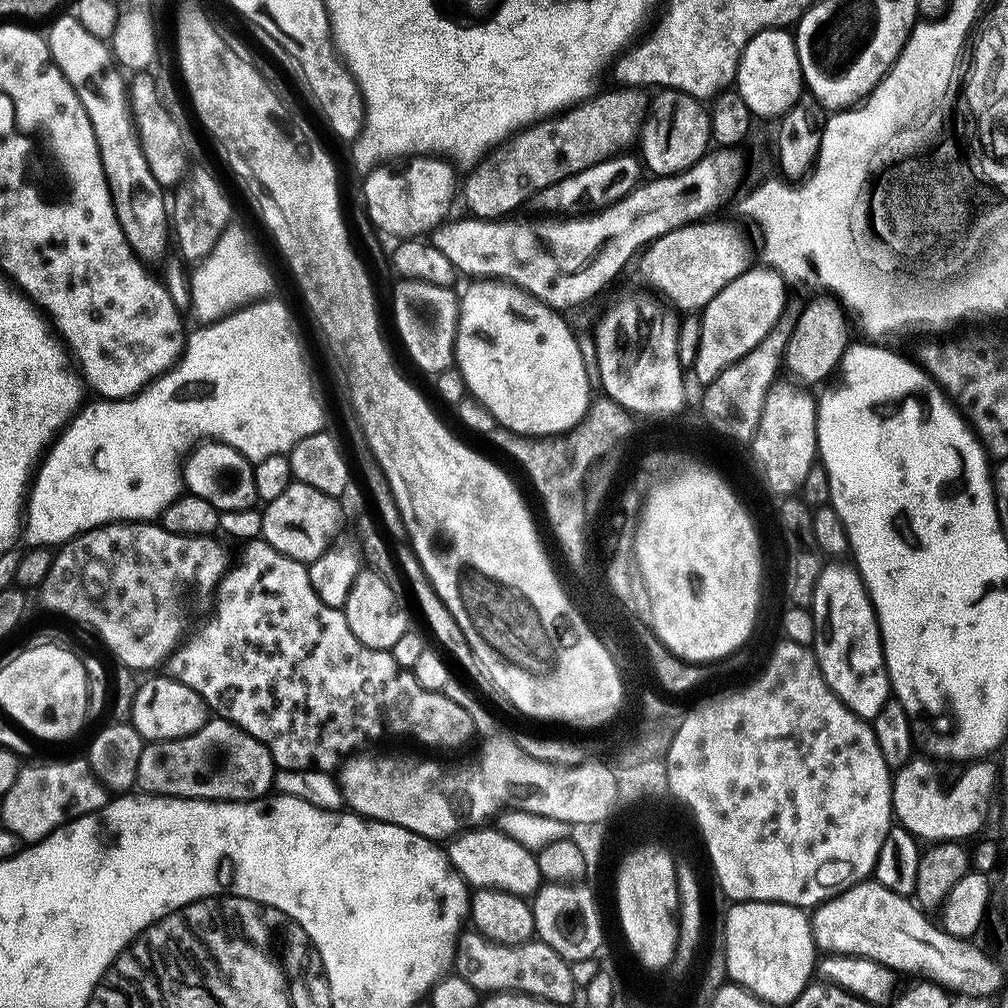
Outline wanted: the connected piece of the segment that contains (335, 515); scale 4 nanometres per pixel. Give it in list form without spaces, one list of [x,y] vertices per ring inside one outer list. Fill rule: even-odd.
[[[291,482],[291,484],[286,486],[286,490],[278,495],[278,498],[274,498],[273,501],[263,505],[262,539],[265,544],[270,545],[274,550],[278,550],[298,562],[310,565],[322,553],[333,547],[335,540],[332,539],[340,532],[340,508],[342,512],[342,504],[340,503],[341,501],[337,497],[330,494],[322,494],[322,490],[314,490],[314,486]]]

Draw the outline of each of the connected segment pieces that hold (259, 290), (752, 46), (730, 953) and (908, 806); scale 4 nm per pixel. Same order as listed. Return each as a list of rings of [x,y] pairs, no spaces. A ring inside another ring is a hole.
[[[228,226],[208,256],[201,259],[190,272],[192,307],[194,316],[200,322],[215,322],[246,308],[257,300],[263,300],[272,288],[272,272],[264,265],[262,257],[256,253],[252,240],[240,228]]]
[[[767,28],[765,32],[758,33],[742,54],[734,88],[742,102],[750,106],[753,117],[779,118],[789,112],[802,95],[800,63],[793,33],[782,28]]]
[[[745,900],[733,903],[731,907],[732,909],[724,916],[724,947],[722,947],[731,983],[751,992],[759,1000],[763,1000],[765,1005],[790,1006],[813,979],[814,965],[818,960],[818,949],[816,941],[812,939],[809,917],[795,904],[773,904],[770,900]]]
[[[913,758],[900,768],[892,781],[892,810],[899,827],[911,832],[921,841],[960,842],[963,836],[972,836],[984,824],[988,807],[992,804],[992,791],[998,788],[998,768],[992,762],[972,762],[956,780],[956,785],[944,793],[936,768],[931,759]]]

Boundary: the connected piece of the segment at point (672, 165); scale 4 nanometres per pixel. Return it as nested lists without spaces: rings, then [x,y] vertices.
[[[680,94],[675,99],[676,105],[673,106],[668,120],[650,118],[645,121],[642,139],[638,144],[643,167],[647,171],[649,168],[653,177],[673,176],[675,172],[685,172],[705,156],[712,144],[712,117],[709,109],[695,96]]]

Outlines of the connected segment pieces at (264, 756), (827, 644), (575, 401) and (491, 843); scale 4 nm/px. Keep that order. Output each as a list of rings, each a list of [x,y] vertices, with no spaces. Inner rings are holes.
[[[209,718],[194,734],[173,740],[153,740],[145,743],[142,758],[138,758],[136,788],[149,796],[177,796],[187,800],[259,800],[271,793],[277,774],[270,750],[246,730],[229,720]]]
[[[832,562],[821,567],[820,577],[814,582],[810,611],[816,623],[816,642],[814,651],[816,661],[834,694],[854,714],[871,721],[890,699],[888,673],[884,667],[884,643],[880,641],[880,623],[876,621],[876,612],[872,609],[872,600],[864,586],[864,580],[851,563]]]
[[[480,278],[463,293],[458,296],[460,314],[456,318],[456,354],[454,357],[455,367],[460,369],[464,379],[464,387],[473,397],[476,398],[493,416],[495,423],[499,427],[508,429],[509,432],[517,432],[520,436],[556,436],[562,432],[568,432],[582,417],[588,412],[590,395],[588,388],[590,381],[586,378],[586,366],[582,362],[582,354],[578,351],[578,342],[573,325],[568,325],[563,320],[561,313],[557,309],[543,304],[537,296],[531,296],[519,285],[501,278]]]
[[[492,826],[465,830],[447,845],[448,860],[465,884],[473,889],[497,888],[515,896],[531,898],[542,886],[536,852],[520,845],[513,838]],[[493,828],[493,829],[492,829]],[[453,843],[453,844],[452,844]]]

